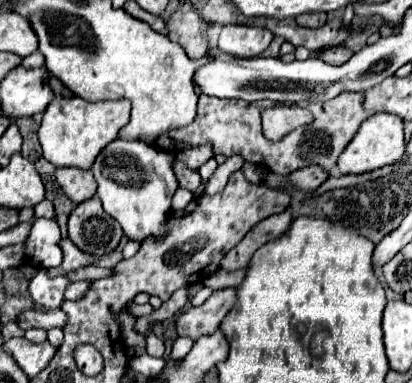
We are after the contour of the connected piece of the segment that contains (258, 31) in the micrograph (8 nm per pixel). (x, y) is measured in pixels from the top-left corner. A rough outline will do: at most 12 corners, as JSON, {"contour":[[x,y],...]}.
{"contour":[[227,24],[219,50],[237,58],[259,56],[273,34],[259,26]]}

